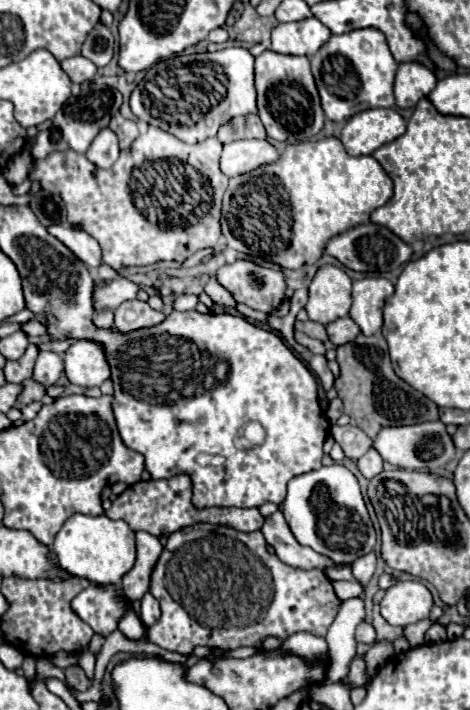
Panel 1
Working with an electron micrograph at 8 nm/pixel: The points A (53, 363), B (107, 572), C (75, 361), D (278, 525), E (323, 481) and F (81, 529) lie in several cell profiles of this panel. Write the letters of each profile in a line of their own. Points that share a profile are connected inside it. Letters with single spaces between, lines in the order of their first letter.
A
B F
C
D
E

